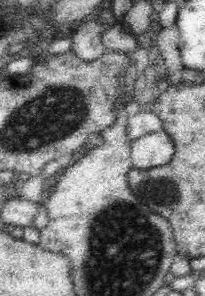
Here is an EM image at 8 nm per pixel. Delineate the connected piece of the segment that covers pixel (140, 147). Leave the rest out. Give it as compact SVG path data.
M163 128L153 134L146 134L131 144L131 161L135 171L142 172L157 166L164 166L174 154L174 143Z

